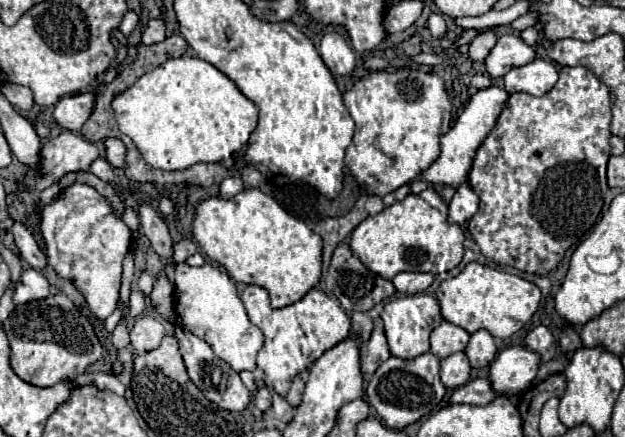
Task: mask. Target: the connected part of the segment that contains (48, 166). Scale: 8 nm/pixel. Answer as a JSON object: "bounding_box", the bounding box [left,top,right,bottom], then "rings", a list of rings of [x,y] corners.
{"bounding_box":[27,131,97,191],"rings":[[[63,131],[59,137],[55,139],[49,139],[43,143],[43,149],[41,149],[41,177],[35,179],[35,175],[29,171],[27,173],[27,185],[31,189],[37,189],[37,191],[43,191],[45,187],[49,187],[51,183],[59,181],[63,175],[71,173],[71,171],[89,171],[89,165],[97,159],[97,147],[95,143],[87,141],[85,137],[81,137],[79,133],[71,133],[71,131]]]}

